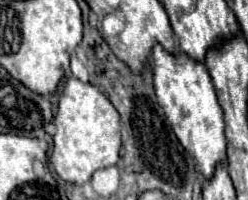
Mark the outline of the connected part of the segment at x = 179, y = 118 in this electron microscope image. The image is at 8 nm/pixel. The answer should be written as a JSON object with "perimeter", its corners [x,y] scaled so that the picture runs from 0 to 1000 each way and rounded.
{"perimeter":[[[649,220],[617,230],[617,410],[625,470],[665,550],[665,590],[681,600],[706,680],[738,720],[754,760],[778,770],[794,850],[819,880],[851,880],[867,820],[907,800],[907,670],[899,670],[899,550],[875,510],[867,440],[835,330],[819,300],[786,300],[738,270],[681,270]]]}

